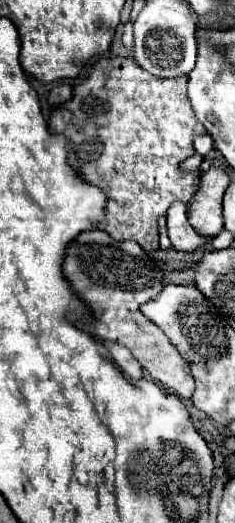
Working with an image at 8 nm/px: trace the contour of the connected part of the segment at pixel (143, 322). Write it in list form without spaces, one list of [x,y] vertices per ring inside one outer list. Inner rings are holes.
[[[103,230],[83,232],[67,248],[63,272],[79,298],[95,316],[95,322],[83,326],[83,330],[89,330],[97,338],[127,346],[139,360],[143,370],[163,388],[173,390],[179,398],[193,396],[195,382],[189,364],[185,362],[185,358],[181,358],[181,354],[177,354],[177,350],[173,350],[163,330],[157,324],[149,322],[149,318],[145,318],[139,310],[141,304],[157,298],[157,292],[163,290],[167,280],[163,278],[163,270],[159,270],[151,262],[147,252],[141,250],[137,242],[117,242]]]

